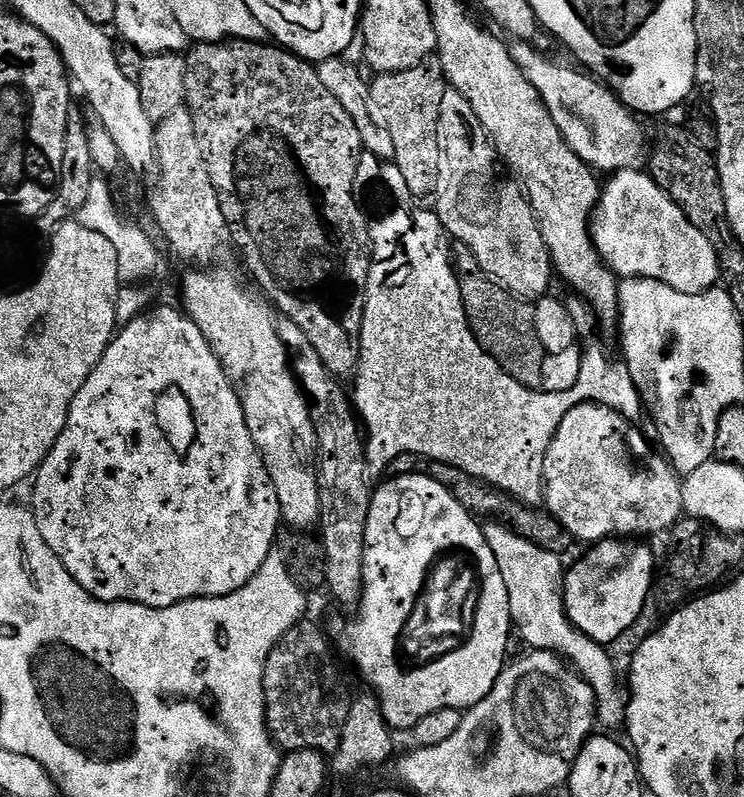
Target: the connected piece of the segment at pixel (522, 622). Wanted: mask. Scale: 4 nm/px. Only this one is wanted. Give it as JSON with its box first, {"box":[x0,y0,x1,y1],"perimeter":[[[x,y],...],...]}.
{"box":[483,522,628,730],"perimeter":[[[488,522],[483,525],[484,537],[488,539],[488,545],[490,546],[490,550],[494,554],[494,562],[498,562],[498,570],[502,570],[502,582],[506,582],[506,594],[510,594],[510,614],[512,615],[512,627],[518,633],[520,632],[520,636],[525,640],[529,645],[527,646],[529,649],[538,651],[538,652],[553,652],[554,655],[559,656],[561,660],[567,662],[571,667],[576,669],[577,674],[581,676],[582,679],[589,684],[594,690],[594,694],[596,695],[596,719],[598,721],[599,727],[604,730],[612,730],[608,728],[620,728],[623,729],[625,727],[626,721],[628,719],[628,696],[626,695],[625,689],[622,687],[622,680],[616,677],[616,668],[612,665],[612,660],[608,657],[609,649],[605,647],[603,644],[599,644],[598,642],[594,642],[590,637],[586,634],[582,634],[579,630],[577,630],[572,623],[570,622],[570,618],[566,614],[566,610],[564,609],[564,574],[566,571],[566,564],[563,564],[561,557],[557,555],[555,552],[547,552],[546,550],[542,550],[539,548],[534,542],[530,542],[526,538],[522,538],[516,532],[512,531],[511,528],[506,524],[502,524],[499,522]]]}

